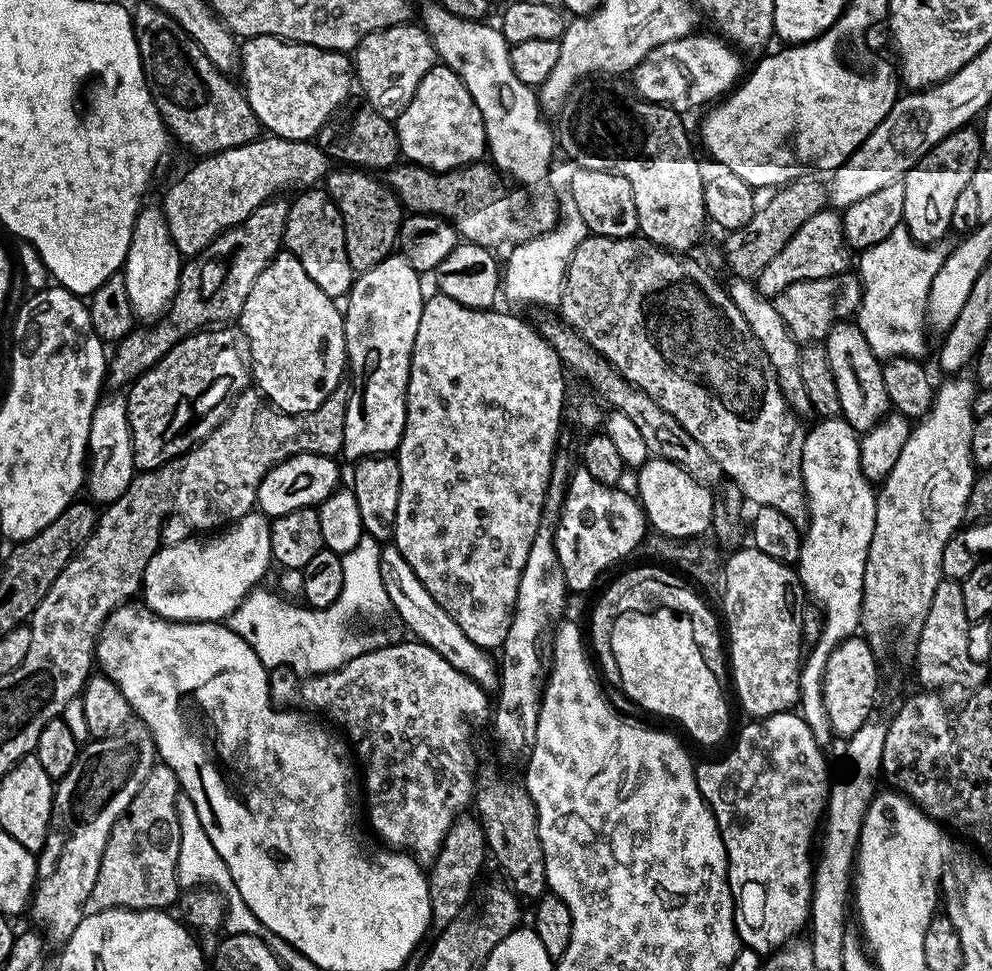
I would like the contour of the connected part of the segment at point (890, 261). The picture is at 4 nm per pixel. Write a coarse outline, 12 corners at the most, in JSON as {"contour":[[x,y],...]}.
{"contour":[[902,226],[859,253],[856,309],[881,358],[923,357],[946,255]]}

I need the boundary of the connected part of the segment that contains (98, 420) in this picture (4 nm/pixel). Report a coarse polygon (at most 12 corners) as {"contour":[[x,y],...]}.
{"contour":[[105,395],[90,422],[86,492],[113,504],[137,475],[128,398]]}

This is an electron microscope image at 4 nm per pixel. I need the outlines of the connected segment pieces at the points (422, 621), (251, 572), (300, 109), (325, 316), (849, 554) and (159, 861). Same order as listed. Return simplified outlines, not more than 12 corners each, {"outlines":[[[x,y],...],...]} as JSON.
{"outlines":[[[395,543],[379,568],[399,623],[479,688],[495,689],[493,653],[430,598]],[[269,517],[163,545],[143,595],[166,620],[227,621],[273,567]],[[277,36],[240,44],[265,133],[308,140],[354,92],[345,53]],[[277,252],[238,317],[250,376],[289,416],[349,363],[344,314]],[[824,418],[802,442],[800,586],[824,616],[800,670],[821,699],[861,627],[876,493],[861,437]],[[153,764],[106,842],[97,909],[182,892],[174,770]]]}

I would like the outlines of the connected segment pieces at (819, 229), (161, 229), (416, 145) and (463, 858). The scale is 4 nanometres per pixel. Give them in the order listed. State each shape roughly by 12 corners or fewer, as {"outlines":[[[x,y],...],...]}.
{"outlines":[[[823,210],[760,272],[775,298],[794,282],[849,271],[844,221]],[[141,207],[122,269],[137,321],[178,290],[182,257],[163,207]],[[433,66],[394,121],[405,161],[452,172],[485,155],[454,70]],[[475,815],[452,823],[430,865],[432,924],[460,907],[486,856]]]}

